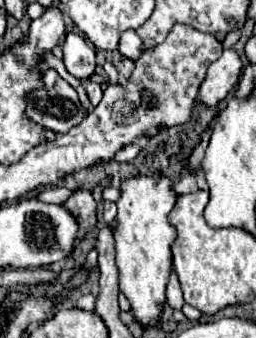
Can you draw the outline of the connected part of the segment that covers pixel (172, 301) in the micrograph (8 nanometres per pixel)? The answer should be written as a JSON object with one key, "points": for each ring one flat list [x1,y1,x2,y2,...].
{"points":[[175,273,171,275,169,285,167,285,167,303,171,305,172,309,181,309,181,305,185,303,183,293,181,293,181,287,179,287,179,281,177,281,177,275,175,275]]}

